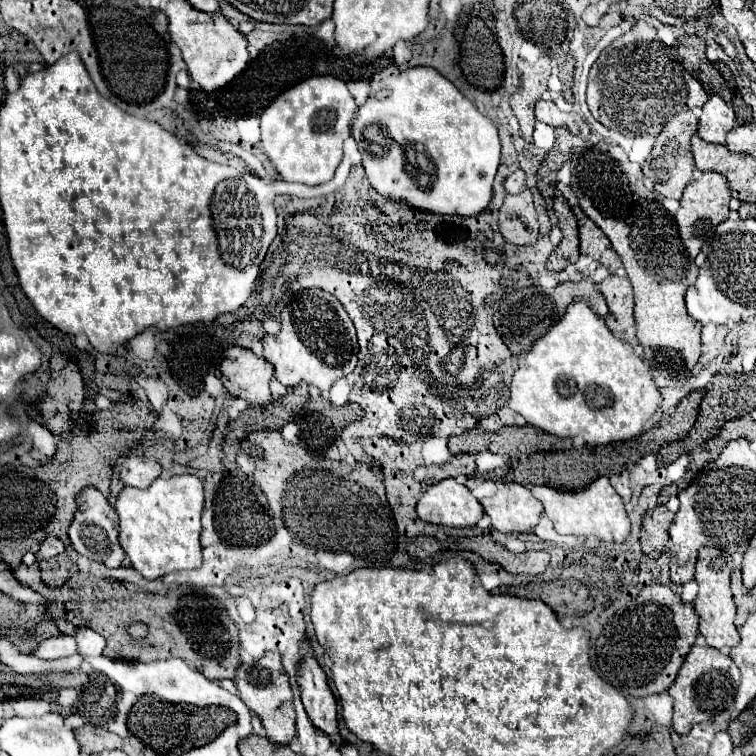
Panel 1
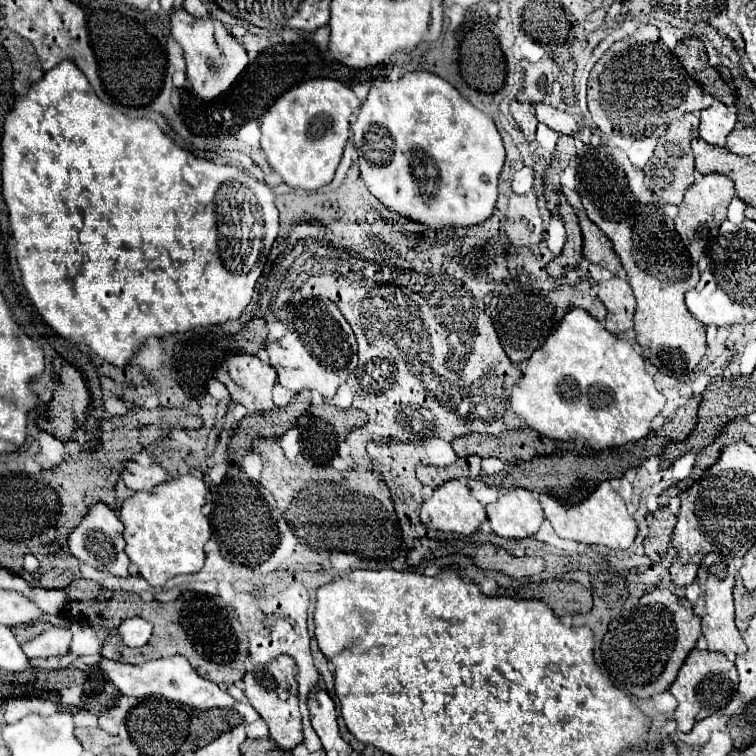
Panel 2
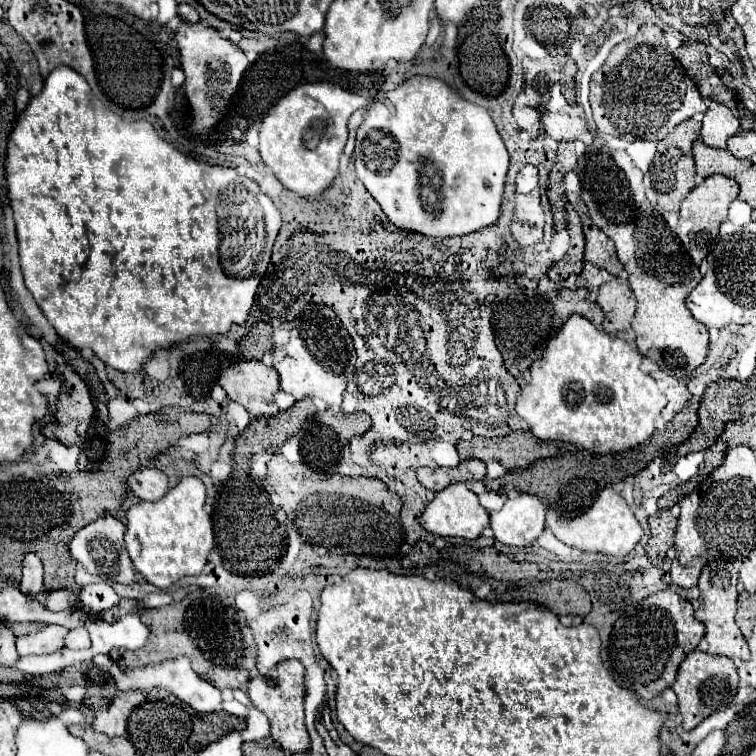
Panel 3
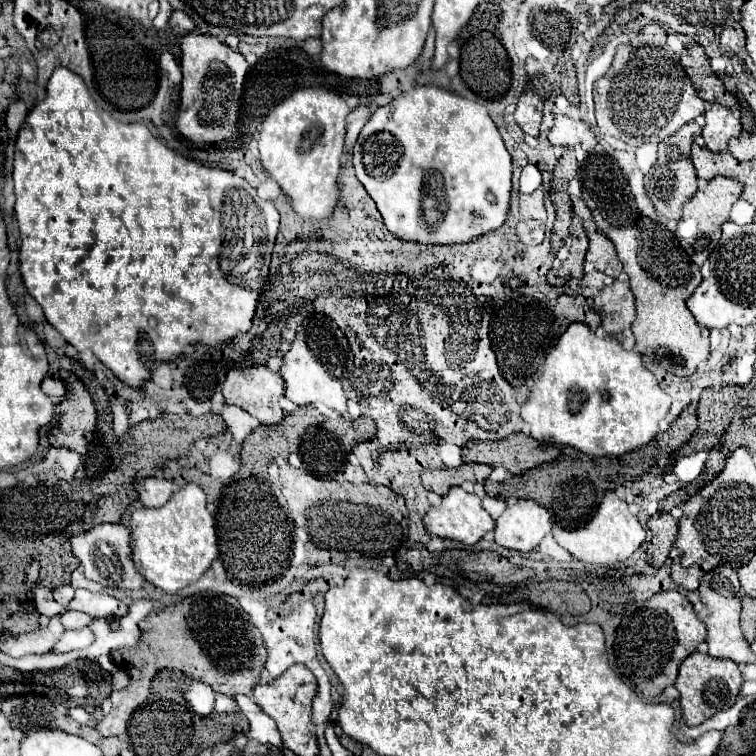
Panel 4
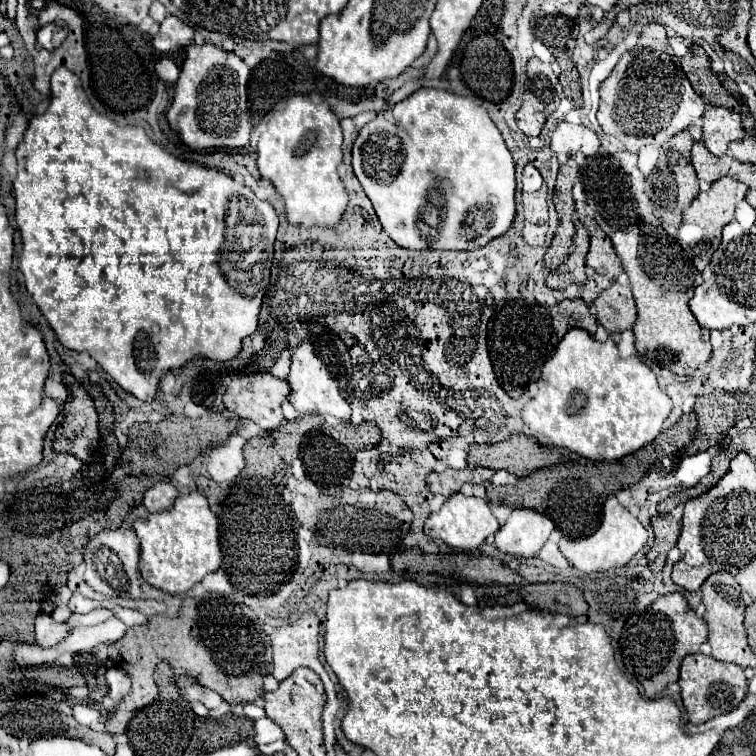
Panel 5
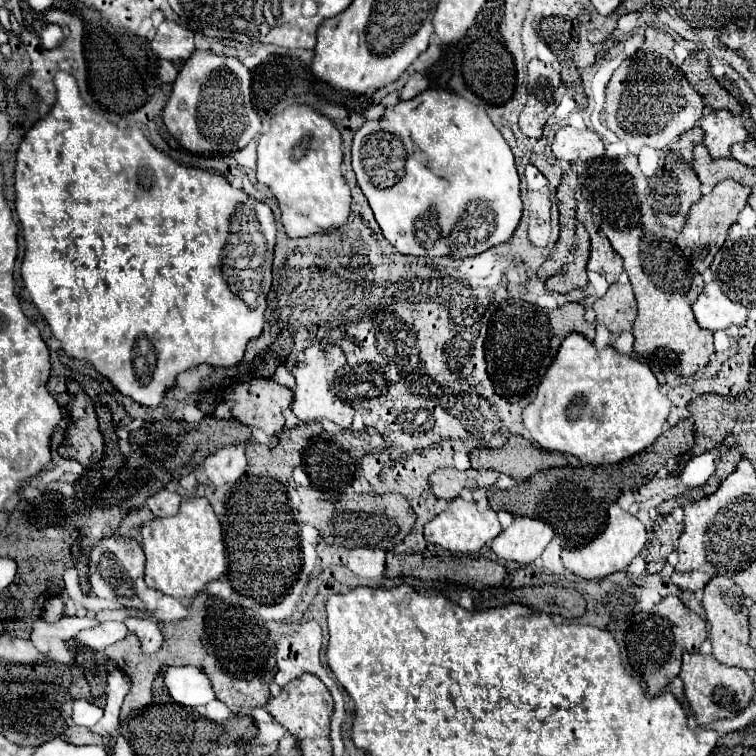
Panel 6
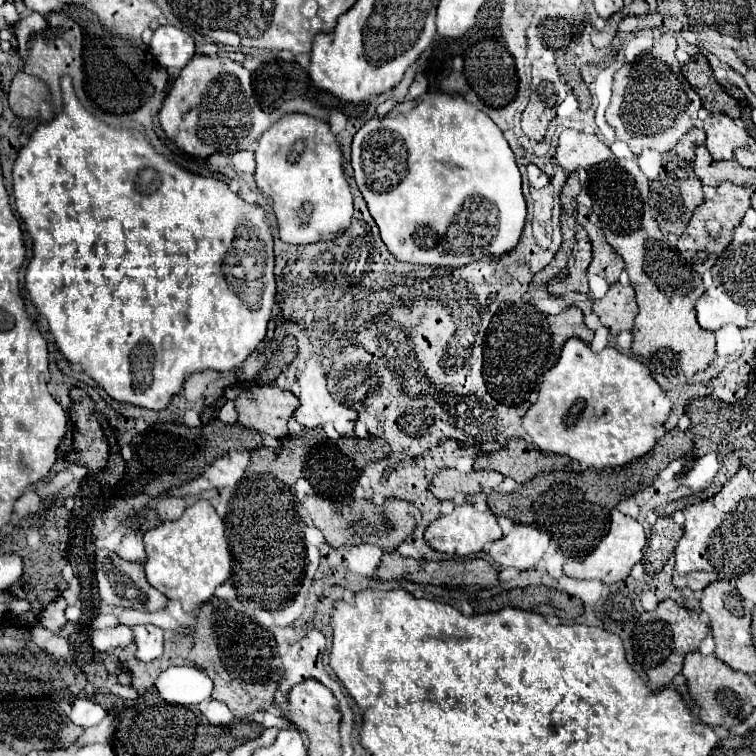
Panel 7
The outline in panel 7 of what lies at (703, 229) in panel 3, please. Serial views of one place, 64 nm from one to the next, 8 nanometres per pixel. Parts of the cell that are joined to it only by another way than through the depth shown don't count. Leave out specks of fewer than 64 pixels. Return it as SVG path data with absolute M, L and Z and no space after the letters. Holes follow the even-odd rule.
M722 182L718 186L718 194L714 200L706 200L702 206L694 210L694 216L690 218L686 232L678 240L678 252L694 266L698 274L704 274L714 266L722 250L730 244L732 230L742 222L746 210L750 208L750 196L752 190L748 186L736 186L732 182Z

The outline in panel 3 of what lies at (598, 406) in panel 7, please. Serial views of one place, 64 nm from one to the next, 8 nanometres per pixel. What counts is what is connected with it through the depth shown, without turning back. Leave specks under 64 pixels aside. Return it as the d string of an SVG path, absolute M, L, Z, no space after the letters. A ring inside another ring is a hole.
M574 314L562 326L558 336L550 340L544 356L532 364L530 380L522 388L516 412L526 420L530 432L538 440L580 444L594 454L616 454L636 448L642 444L642 440L648 440L654 434L654 422L668 402L658 390L656 380L640 370L640 362L640 352L628 342L598 332L592 322Z

